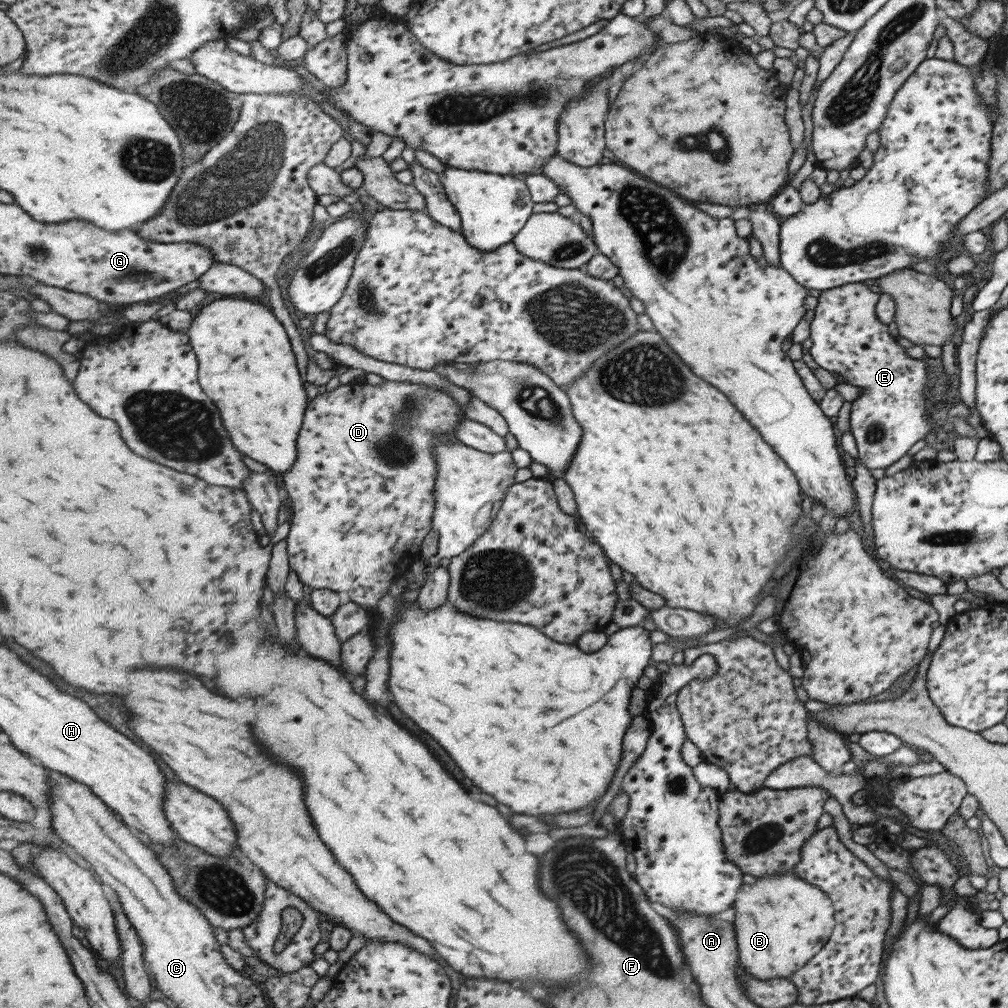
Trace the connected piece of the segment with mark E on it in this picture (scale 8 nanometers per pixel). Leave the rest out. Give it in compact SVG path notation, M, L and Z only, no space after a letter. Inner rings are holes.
M862 283L842 284L821 291L816 298L808 338L811 341L808 353L818 367L823 367L833 376L839 374L845 383L861 388L858 398L851 402L849 426L858 459L869 471L874 468L887 468L893 462L897 462L931 428L930 416L925 414L923 399L927 365L921 359L908 357L905 348L889 335L887 325L877 320L874 306L879 295L869 291Z

